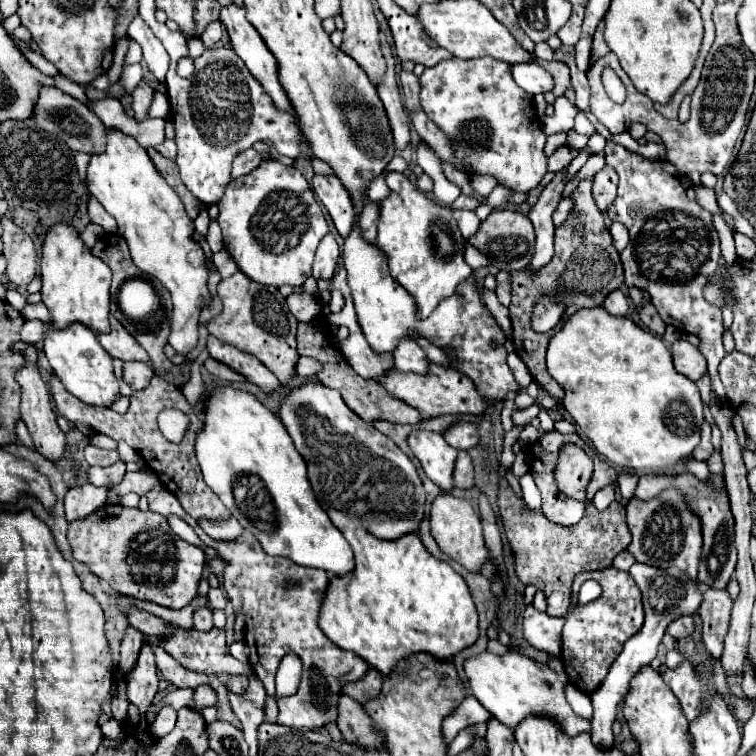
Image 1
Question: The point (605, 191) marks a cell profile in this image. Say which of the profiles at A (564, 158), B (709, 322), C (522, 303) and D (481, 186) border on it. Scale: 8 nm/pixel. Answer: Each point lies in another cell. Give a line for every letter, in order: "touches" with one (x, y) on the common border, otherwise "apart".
A: apart
B: touches (617, 185)
C: touches (593, 198)
D: apart

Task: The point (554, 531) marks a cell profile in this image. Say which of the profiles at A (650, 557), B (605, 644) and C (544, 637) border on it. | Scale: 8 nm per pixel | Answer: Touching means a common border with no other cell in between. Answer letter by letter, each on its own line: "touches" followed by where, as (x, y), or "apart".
A: touches (628, 528)
B: touches (581, 572)
C: touches (552, 615)

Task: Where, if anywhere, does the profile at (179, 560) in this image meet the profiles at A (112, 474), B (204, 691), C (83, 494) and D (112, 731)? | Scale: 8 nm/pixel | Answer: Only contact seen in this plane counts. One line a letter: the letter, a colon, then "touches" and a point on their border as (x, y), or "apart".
A: apart
B: apart
C: touches (86, 515)
D: apart

